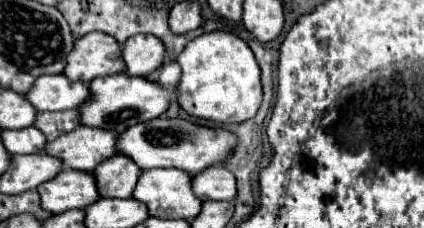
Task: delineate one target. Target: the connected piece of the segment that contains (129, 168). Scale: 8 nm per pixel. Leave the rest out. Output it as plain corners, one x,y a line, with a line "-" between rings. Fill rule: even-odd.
111,157
95,169
99,193
103,197
127,199
135,191
139,173
143,173
143,169
139,169
133,161
127,161
127,157

